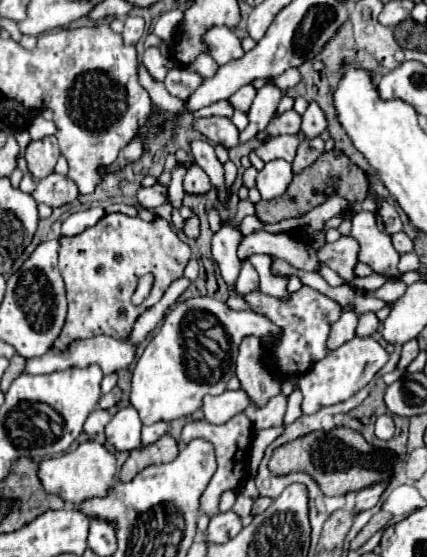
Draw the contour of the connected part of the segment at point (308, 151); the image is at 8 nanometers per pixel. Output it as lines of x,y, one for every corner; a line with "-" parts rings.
303,138
301,146
297,148
297,156
295,156
295,160
293,160
293,174
299,174
301,170
309,168
309,166
325,152
323,146
325,146
325,144
323,144
321,138
313,138
313,140

